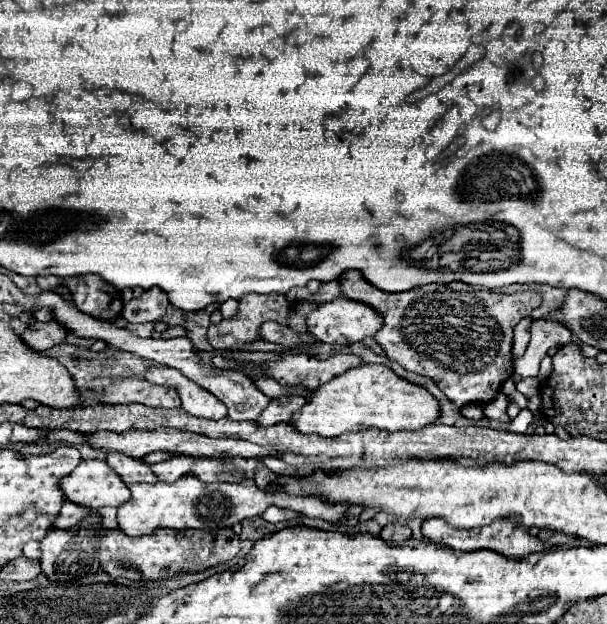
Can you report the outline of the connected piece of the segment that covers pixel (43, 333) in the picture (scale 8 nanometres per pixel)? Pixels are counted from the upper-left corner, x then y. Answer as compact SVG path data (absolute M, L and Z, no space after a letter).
M51 320L51 322L35 322L33 326L29 324L27 330L21 334L21 338L37 352L43 352L43 350L49 350L57 344L61 344L65 338L69 336L67 328L61 326L61 322L57 320Z

